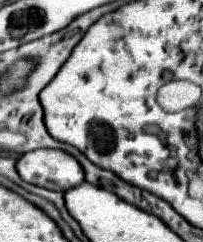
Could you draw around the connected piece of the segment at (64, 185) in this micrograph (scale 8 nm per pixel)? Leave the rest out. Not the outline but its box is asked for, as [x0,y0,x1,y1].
[16,148,84,190]

